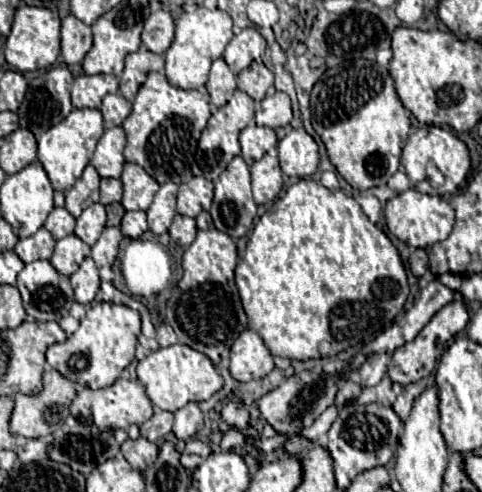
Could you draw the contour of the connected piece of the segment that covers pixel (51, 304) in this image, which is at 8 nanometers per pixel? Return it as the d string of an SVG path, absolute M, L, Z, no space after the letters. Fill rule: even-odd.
M49 260L25 264L17 288L29 316L39 322L59 322L75 302L69 278L59 274Z

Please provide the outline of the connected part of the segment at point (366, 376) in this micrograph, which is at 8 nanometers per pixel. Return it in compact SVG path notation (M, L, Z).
M387 352L371 354L359 368L360 384L363 384L363 386L375 386L375 384L379 384L381 378L387 374L389 360L391 360L391 356Z

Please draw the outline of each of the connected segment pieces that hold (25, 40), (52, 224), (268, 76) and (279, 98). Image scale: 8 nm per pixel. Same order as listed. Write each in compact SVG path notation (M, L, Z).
M21 6L15 12L13 28L5 44L7 62L19 72L33 72L51 66L59 56L59 16L47 8Z
M53 208L47 222L45 222L45 228L53 234L55 240L63 238L63 236L69 236L73 234L73 228L75 228L75 218L65 210L65 208Z
M255 60L249 68L239 72L237 88L247 92L253 100L261 100L267 94L267 88L273 84L273 72L265 68L261 60Z
M275 92L261 100L259 110L255 112L257 124L267 128L281 128L291 122L291 100L285 92Z

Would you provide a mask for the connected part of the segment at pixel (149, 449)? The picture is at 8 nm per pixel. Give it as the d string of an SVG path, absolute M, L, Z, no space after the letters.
M137 438L137 440L125 440L121 444L121 454L131 464L133 470L143 472L147 466L151 466L151 462L155 462L159 448L157 448L157 444L145 440L145 438Z

